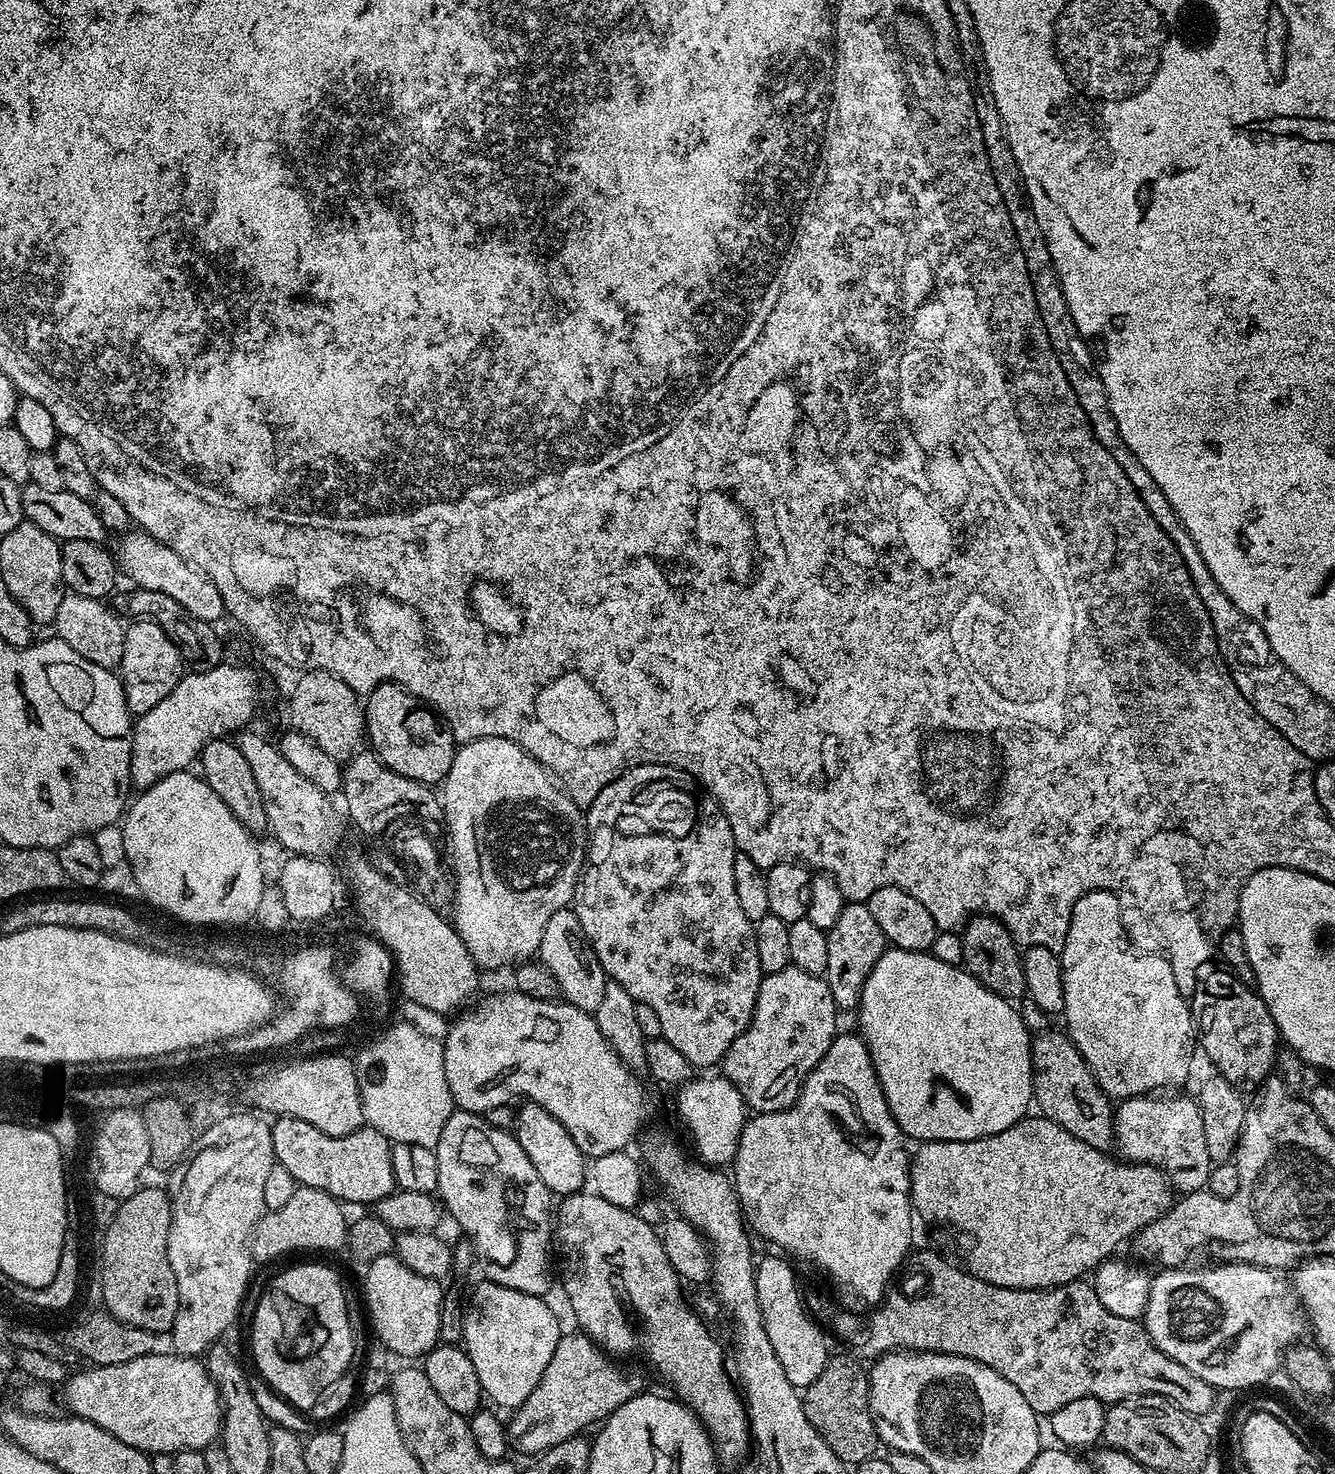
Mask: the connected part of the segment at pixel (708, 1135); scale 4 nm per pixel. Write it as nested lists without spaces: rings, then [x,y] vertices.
[[[716,1074],[709,1080],[689,1080],[675,1096],[676,1112],[692,1135],[692,1144],[700,1155],[697,1156],[699,1163],[709,1166],[731,1165],[736,1156],[738,1138],[744,1129],[744,1121],[750,1115],[750,1109],[745,1104],[742,1094],[738,1094],[738,1090],[729,1080],[724,1079],[723,1075]]]

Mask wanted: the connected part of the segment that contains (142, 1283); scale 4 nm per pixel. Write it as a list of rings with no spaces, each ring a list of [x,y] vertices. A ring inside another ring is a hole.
[[[137,1187],[129,1194],[132,1200],[120,1210],[112,1230],[108,1235],[108,1244],[105,1244],[104,1262],[104,1289],[107,1293],[108,1304],[117,1316],[134,1324],[143,1325],[144,1330],[157,1334],[168,1334],[172,1331],[172,1323],[180,1309],[180,1295],[178,1282],[174,1278],[174,1270],[170,1270],[168,1257],[168,1231],[172,1221],[172,1199],[167,1191],[160,1188]]]

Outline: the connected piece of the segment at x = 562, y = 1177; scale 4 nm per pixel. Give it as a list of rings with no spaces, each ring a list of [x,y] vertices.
[[[531,1102],[521,1105],[516,1108],[514,1135],[522,1150],[526,1150],[526,1158],[530,1158],[534,1170],[538,1170],[538,1178],[546,1182],[549,1192],[560,1198],[579,1191],[583,1187],[583,1178],[586,1178],[586,1157],[582,1150],[578,1150],[578,1142],[574,1142],[566,1126],[562,1126],[562,1122],[542,1106]]]

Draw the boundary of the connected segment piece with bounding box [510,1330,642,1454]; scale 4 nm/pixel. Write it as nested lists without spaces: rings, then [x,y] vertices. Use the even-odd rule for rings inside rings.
[[[579,1330],[561,1335],[554,1350],[554,1358],[542,1370],[538,1386],[530,1398],[511,1413],[510,1436],[524,1452],[539,1454],[547,1448],[566,1442],[571,1436],[581,1435],[593,1424],[599,1425],[608,1415],[630,1398],[641,1395],[640,1376],[630,1369],[620,1369],[615,1359],[609,1358],[600,1345]]]

